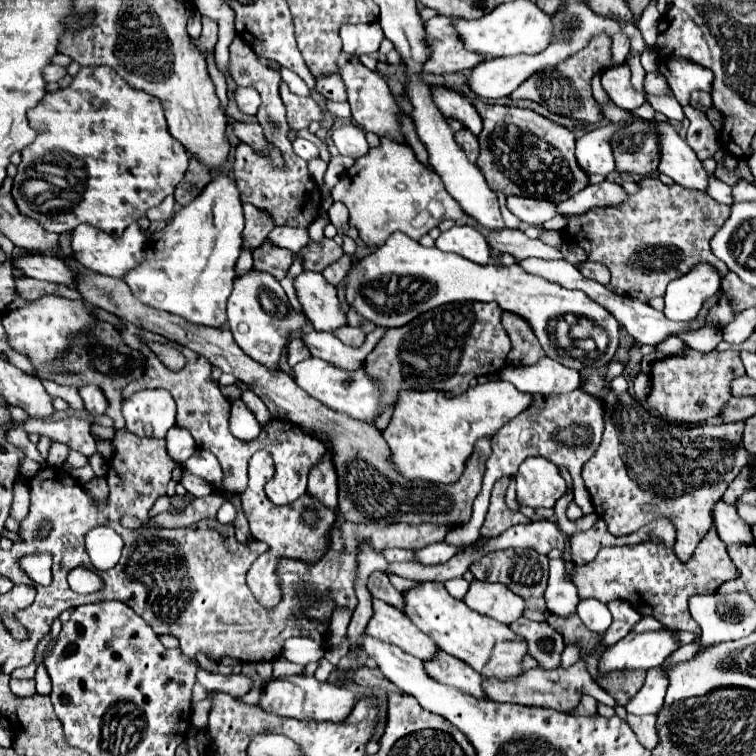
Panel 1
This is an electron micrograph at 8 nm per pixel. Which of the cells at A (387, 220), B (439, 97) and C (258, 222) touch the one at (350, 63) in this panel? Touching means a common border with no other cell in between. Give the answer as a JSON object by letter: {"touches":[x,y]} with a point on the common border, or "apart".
{"A":{"touches":[391,139]},"B":"apart","C":"apart"}

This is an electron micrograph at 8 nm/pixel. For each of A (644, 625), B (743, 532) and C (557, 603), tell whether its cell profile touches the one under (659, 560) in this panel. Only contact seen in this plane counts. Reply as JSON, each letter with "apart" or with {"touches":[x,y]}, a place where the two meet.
{"A":{"touches":[655,619]},"B":{"touches":[718,535]},"C":{"touches":[575,589]}}

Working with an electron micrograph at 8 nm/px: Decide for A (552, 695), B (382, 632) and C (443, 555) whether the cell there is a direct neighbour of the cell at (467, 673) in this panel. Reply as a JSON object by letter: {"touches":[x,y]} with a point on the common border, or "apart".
{"A":{"touches":[482,688]},"B":{"touches":[432,657]},"C":"apart"}

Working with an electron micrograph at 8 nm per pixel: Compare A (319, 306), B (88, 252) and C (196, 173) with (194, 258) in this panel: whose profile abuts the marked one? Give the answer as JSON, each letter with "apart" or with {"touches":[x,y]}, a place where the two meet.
{"A":"apart","B":{"touches":[141,260]},"C":{"touches":[198,193]}}

